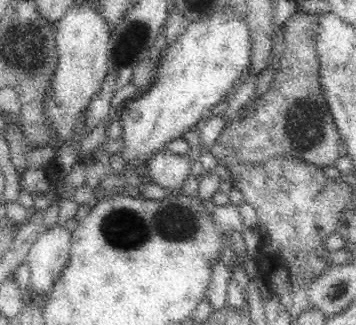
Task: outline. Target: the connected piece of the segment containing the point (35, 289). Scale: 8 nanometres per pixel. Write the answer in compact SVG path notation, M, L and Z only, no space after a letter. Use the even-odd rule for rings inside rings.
M56 226L42 234L32 248L27 264L31 276L28 288L38 298L50 292L51 286L67 266L72 234L63 226Z

